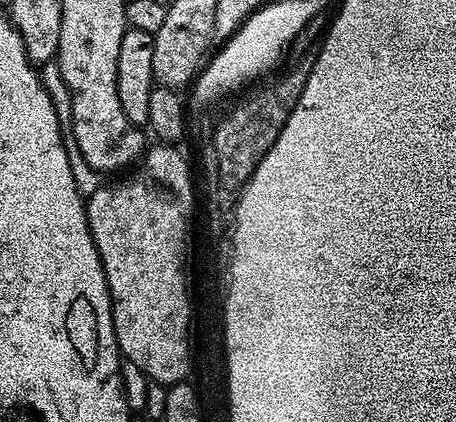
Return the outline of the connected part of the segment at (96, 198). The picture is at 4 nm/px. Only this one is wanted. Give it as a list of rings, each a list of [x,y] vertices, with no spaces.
[[[155,145],[155,148],[148,150],[142,156],[141,162],[138,164],[139,172],[131,175],[128,179],[123,179],[120,183],[111,183],[101,185],[97,189],[97,193],[93,193],[87,200],[87,224],[91,230],[93,241],[99,250],[101,257],[101,265],[103,272],[107,278],[107,292],[111,295],[111,316],[113,317],[113,325],[115,326],[115,340],[119,342],[119,354],[124,360],[133,365],[137,365],[137,369],[141,369],[141,373],[145,373],[148,380],[153,383],[161,383],[169,385],[173,379],[177,379],[183,375],[186,370],[186,343],[184,342],[184,327],[187,320],[186,300],[183,299],[182,285],[182,255],[183,255],[183,233],[179,235],[179,217],[173,211],[173,195],[181,195],[181,199],[187,199],[192,204],[196,202],[197,193],[191,188],[191,171],[187,168],[187,159],[179,152],[180,148],[175,145]]]

